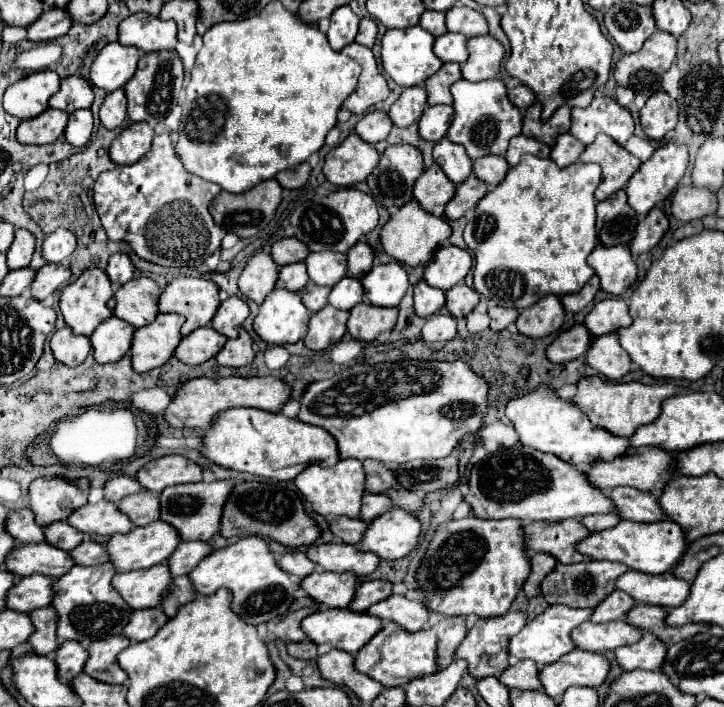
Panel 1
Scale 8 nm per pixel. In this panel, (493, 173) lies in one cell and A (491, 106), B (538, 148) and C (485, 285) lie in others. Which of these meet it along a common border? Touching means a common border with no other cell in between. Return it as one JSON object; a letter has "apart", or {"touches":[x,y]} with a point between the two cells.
{"A":{"touches":[488,155]},"B":{"touches":[507,161]},"C":{"touches":[503,180]}}

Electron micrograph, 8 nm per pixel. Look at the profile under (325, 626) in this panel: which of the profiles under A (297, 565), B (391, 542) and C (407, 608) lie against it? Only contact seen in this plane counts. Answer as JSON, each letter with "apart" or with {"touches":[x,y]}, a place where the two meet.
{"A":"apart","B":"apart","C":{"touches":[373,615]}}

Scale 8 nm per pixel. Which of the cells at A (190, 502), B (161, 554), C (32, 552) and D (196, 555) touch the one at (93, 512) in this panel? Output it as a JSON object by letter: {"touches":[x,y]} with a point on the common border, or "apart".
{"A":"apart","B":{"touches":[121,533]},"C":"apart","D":"apart"}

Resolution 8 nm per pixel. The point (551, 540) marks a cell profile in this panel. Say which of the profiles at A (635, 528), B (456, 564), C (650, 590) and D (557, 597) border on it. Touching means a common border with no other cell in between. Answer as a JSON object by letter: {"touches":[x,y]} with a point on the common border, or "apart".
{"A":{"touches":[580,551]},"B":{"touches":[524,540]},"C":"apart","D":{"touches":[573,563]}}

